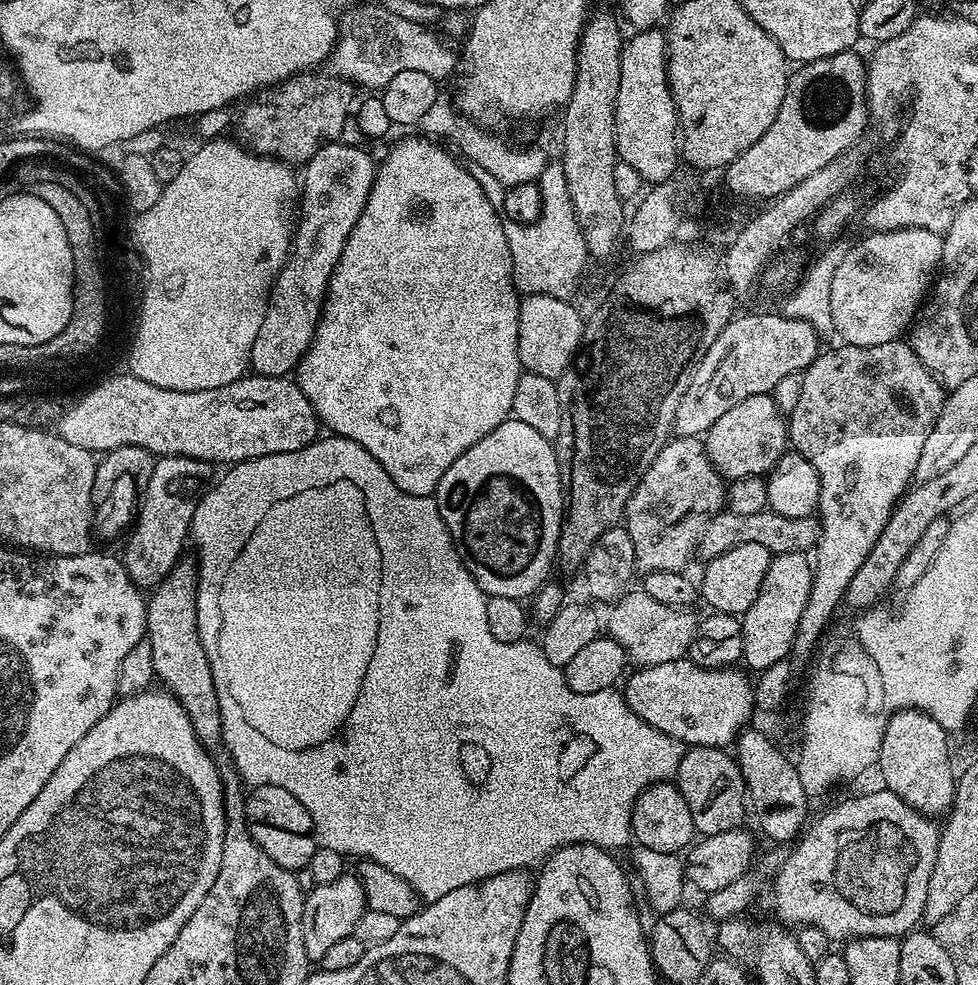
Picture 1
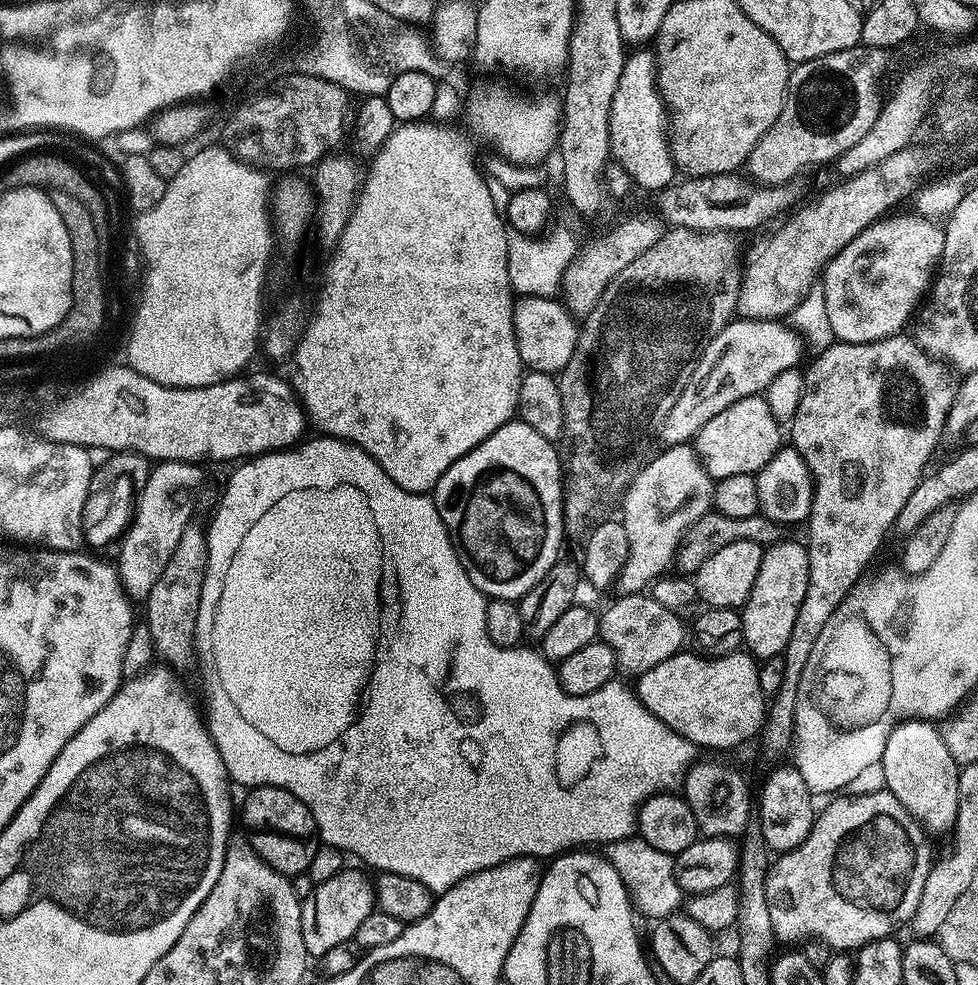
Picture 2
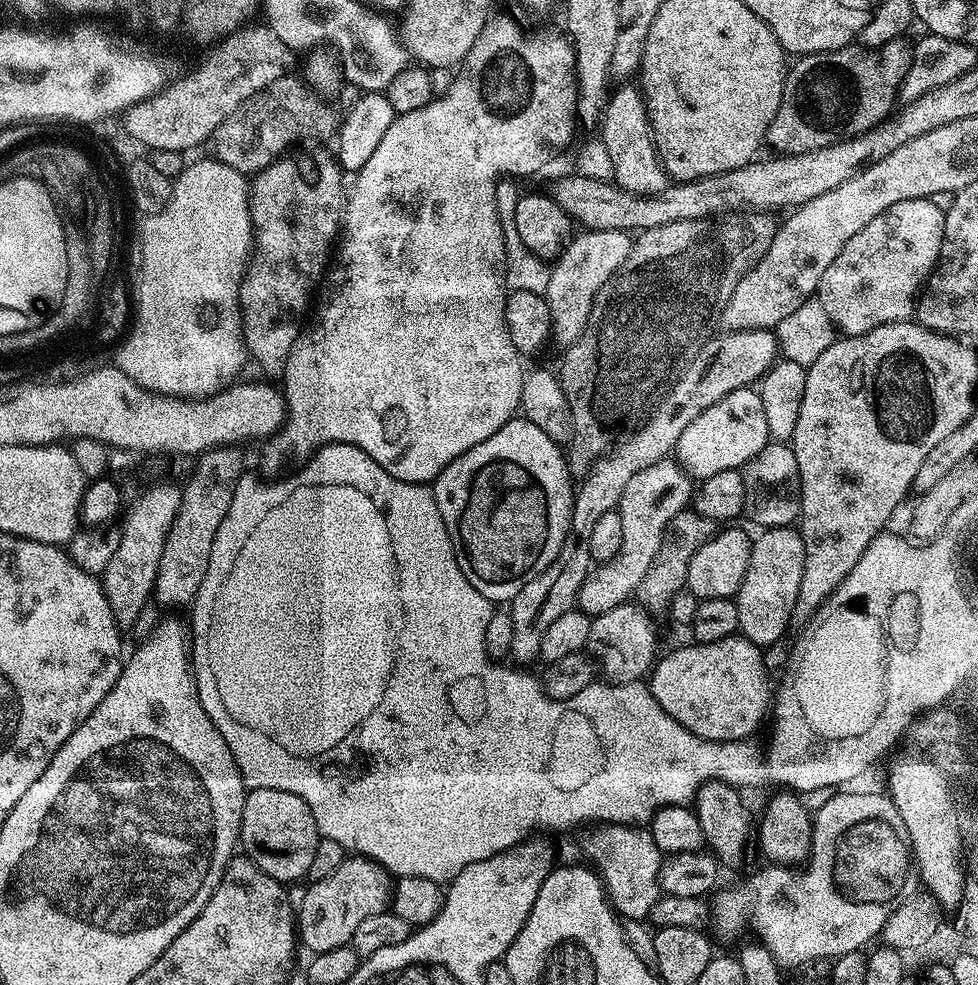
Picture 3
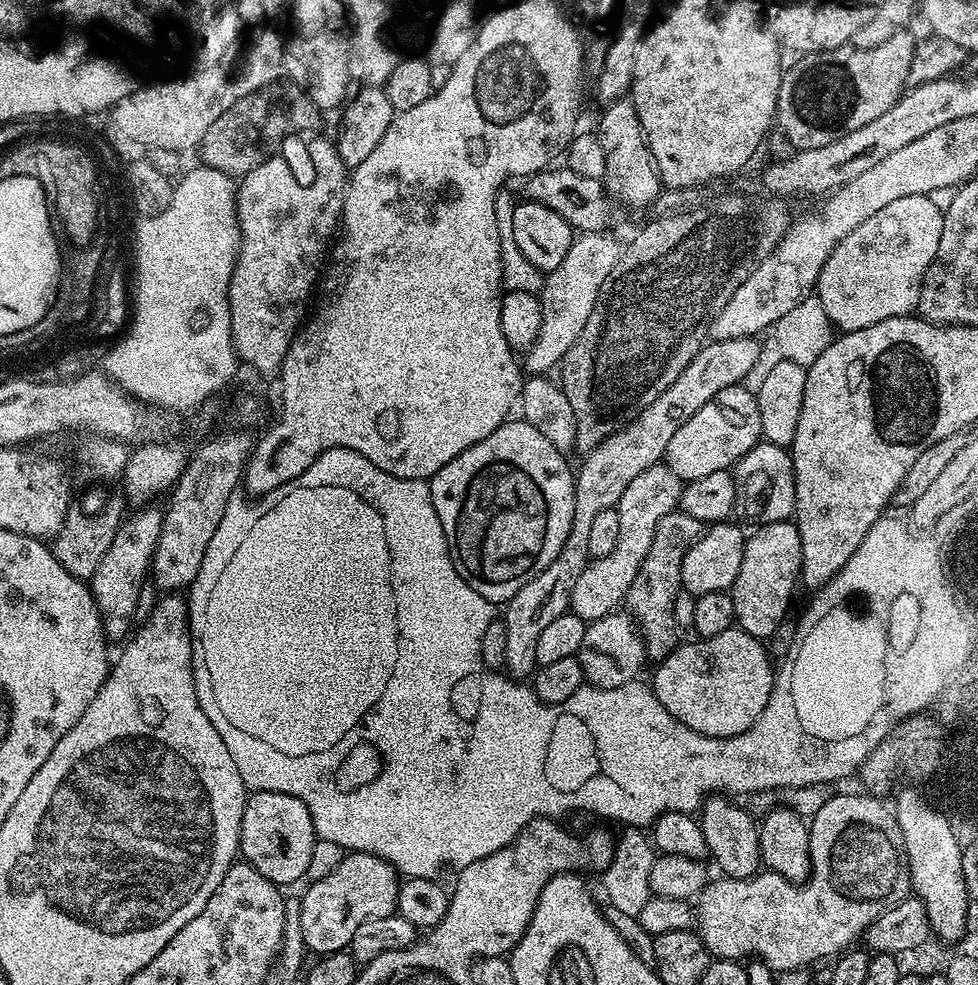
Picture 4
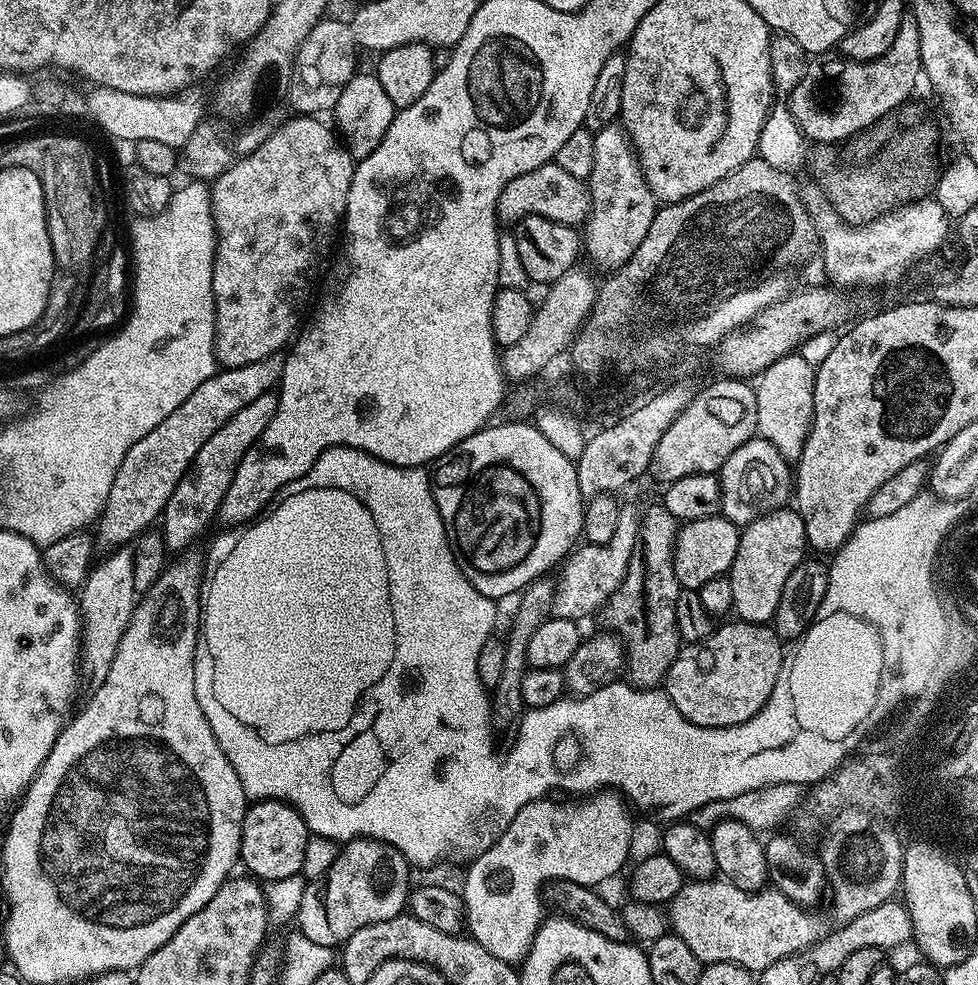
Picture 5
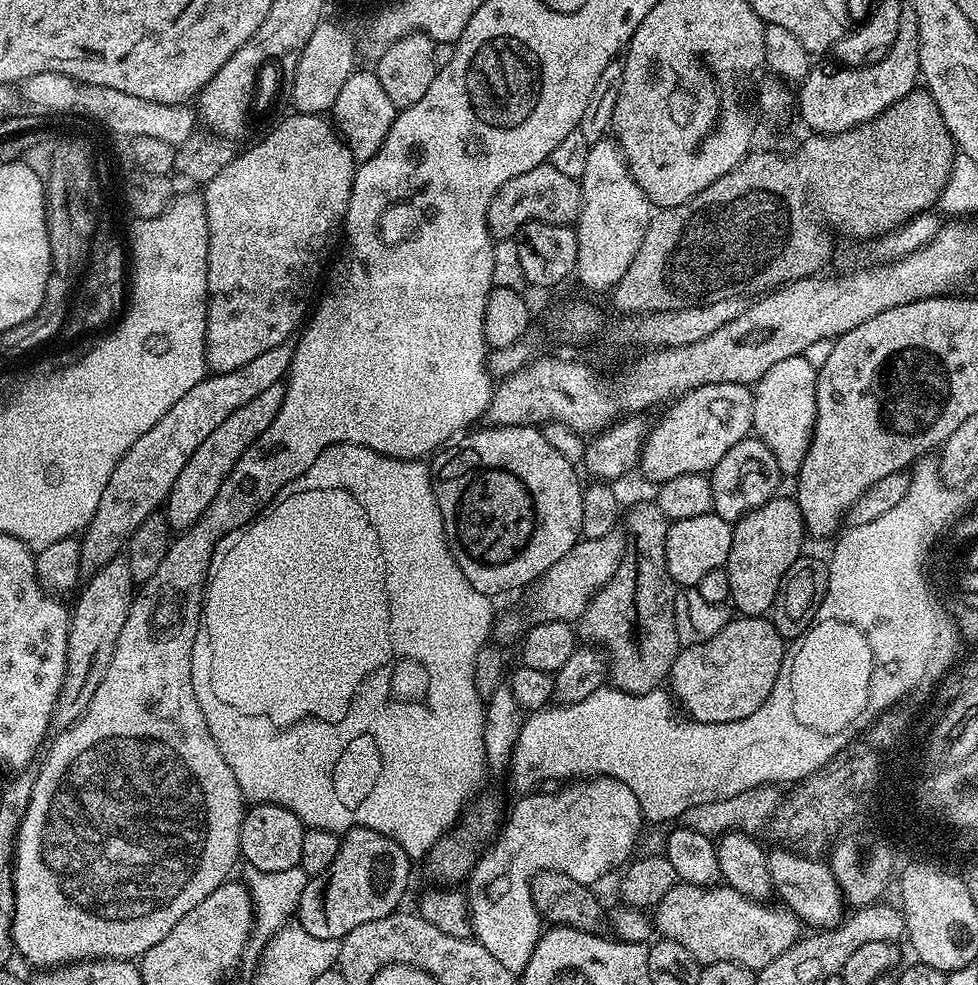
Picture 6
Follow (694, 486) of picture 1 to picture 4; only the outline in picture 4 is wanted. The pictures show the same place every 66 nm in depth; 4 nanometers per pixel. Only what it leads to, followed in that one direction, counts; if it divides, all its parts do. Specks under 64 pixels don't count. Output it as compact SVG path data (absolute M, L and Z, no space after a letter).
M663 463L656 464L650 470L642 470L638 474L638 478L634 478L634 482L630 482L630 486L626 486L626 490L622 494L618 505L620 513L618 546L614 546L614 550L609 556L601 556L593 559L584 567L572 591L571 611L583 618L585 622L591 622L617 611L627 601L630 586L634 582L634 578L638 578L638 570L642 566L642 562L654 542L654 534L658 530L658 522L666 514L677 511L680 502L681 487L682 481Z

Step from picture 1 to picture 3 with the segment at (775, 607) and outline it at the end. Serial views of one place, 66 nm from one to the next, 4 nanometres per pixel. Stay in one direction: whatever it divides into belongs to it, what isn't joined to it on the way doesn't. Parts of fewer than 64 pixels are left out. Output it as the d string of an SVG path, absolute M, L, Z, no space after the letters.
M795 527L770 528L761 531L759 534L761 535L760 537L757 535L755 539L753 539L752 553L750 554L750 566L746 566L746 578L742 578L742 586L738 591L736 591L734 599L736 602L736 609L738 610L738 622L740 623L740 627L738 629L739 635L747 638L751 644L767 646L772 643L776 643L779 640L784 640L786 636L784 631L789 631L792 622L792 615L794 614L794 602L798 602L798 586L802 586L802 570L804 569L804 563L806 562L806 550L804 549L804 543L802 542L800 533Z

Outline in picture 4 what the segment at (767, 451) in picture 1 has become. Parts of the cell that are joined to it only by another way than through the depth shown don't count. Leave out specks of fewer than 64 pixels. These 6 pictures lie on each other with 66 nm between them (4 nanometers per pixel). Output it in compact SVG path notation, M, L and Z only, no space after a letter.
M744 386L723 388L715 400L706 402L698 414L686 418L670 446L666 446L664 460L670 471L682 482L706 478L714 470L726 471L739 462L748 451L762 440L762 418L759 417L757 397L747 392Z

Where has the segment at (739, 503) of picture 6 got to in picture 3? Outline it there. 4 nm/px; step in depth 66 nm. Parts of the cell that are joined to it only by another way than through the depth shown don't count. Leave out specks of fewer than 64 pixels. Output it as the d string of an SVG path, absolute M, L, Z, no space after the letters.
M770 442L743 469L746 516L761 529L787 528L797 523L800 514L800 475L794 450L784 442Z

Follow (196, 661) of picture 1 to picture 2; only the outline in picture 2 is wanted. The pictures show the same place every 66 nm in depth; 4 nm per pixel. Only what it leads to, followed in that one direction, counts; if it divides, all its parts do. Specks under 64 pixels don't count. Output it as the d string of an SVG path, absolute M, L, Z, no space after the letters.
M192 522L186 530L182 530L182 538L178 538L178 546L174 546L174 554L170 554L170 562L166 562L166 570L162 570L158 582L154 582L154 590L150 590L146 601L148 609L142 614L143 619L149 624L150 633L153 634L155 655L172 666L177 666L176 664L182 663L183 660L191 661L194 656L198 602L202 598L202 582L206 578L208 565L208 533L197 524Z

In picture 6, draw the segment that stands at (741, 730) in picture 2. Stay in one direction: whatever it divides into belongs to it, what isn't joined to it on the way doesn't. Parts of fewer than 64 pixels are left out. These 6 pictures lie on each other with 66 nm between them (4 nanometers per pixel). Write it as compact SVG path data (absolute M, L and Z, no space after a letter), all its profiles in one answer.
M740 616L729 619L728 625L718 634L714 634L714 638L710 638L705 644L681 647L672 667L671 695L693 720L703 724L738 722L738 718L754 714L754 710L758 710L758 706L766 702L770 690L774 690L774 682L778 678L785 655L786 640L775 629L771 619L763 616Z

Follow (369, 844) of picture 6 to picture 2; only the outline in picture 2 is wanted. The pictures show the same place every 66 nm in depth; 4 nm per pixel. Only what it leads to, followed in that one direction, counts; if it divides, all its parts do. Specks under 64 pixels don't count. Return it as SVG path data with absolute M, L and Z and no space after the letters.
M352 866L345 867L343 872L334 874L334 878L330 878L326 882L315 885L312 890L311 897L303 901L300 909L300 917L302 918L302 942L306 942L306 950L309 957L318 958L322 954L326 954L326 950L330 950L339 944L348 944L353 939L358 930L358 926L362 926L362 922L366 922L366 918L376 908L376 890L371 879L367 880L360 872L355 872Z

